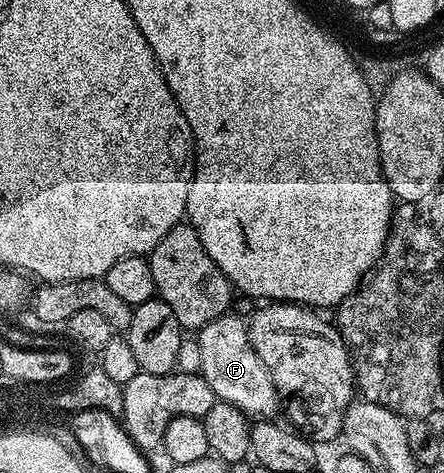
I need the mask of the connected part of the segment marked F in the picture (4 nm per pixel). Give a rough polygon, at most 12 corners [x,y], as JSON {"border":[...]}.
{"border":[[244,317],[198,329],[200,373],[216,401],[271,418],[281,393]]}

